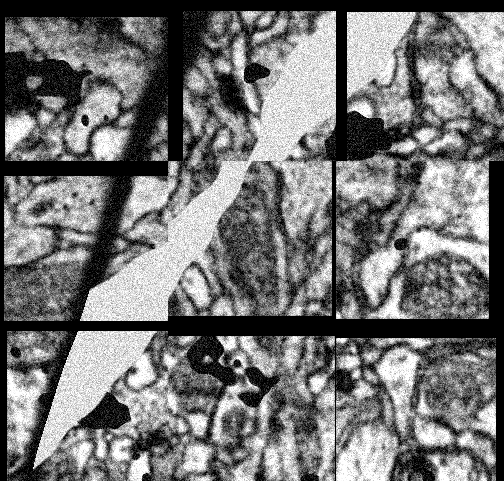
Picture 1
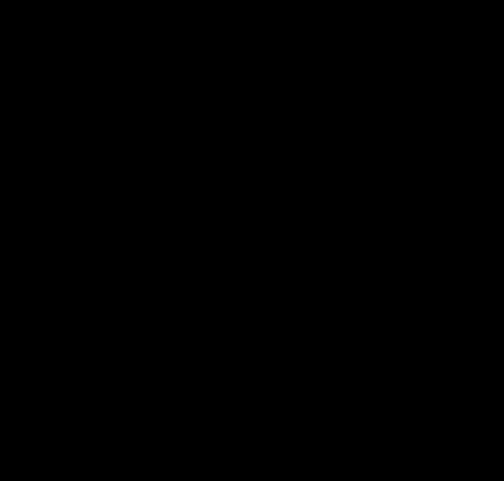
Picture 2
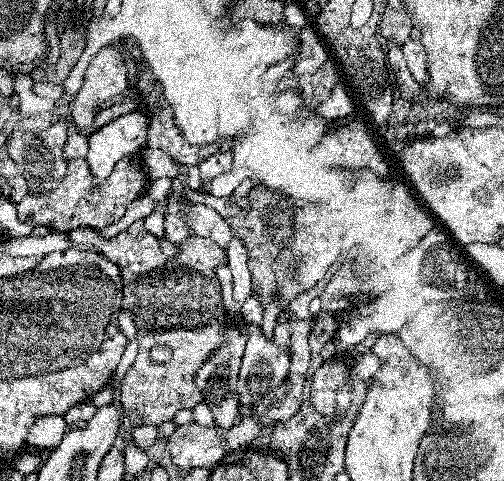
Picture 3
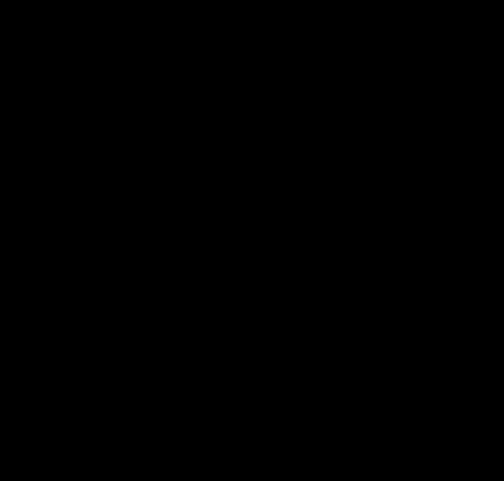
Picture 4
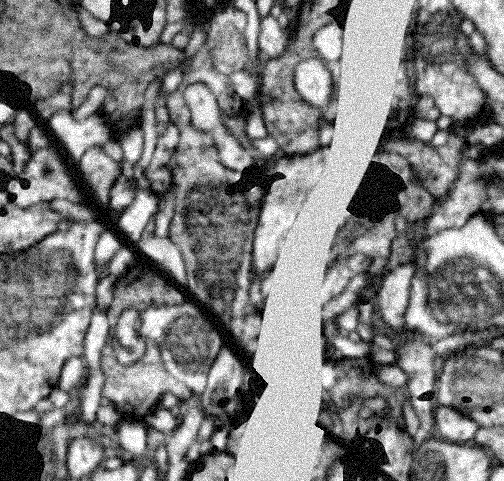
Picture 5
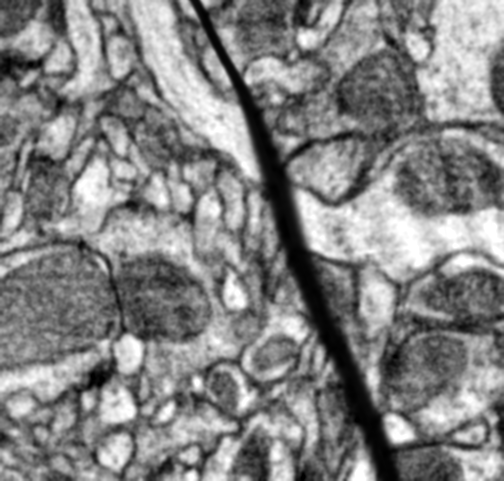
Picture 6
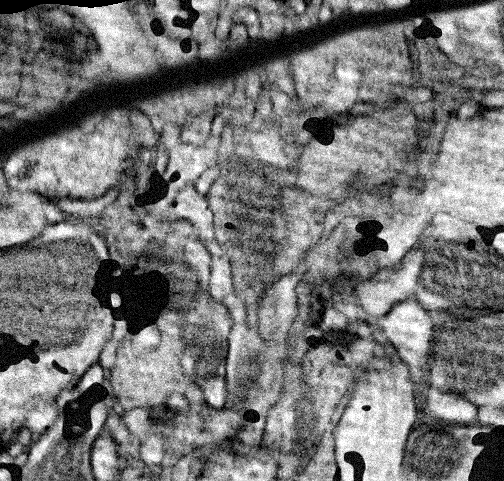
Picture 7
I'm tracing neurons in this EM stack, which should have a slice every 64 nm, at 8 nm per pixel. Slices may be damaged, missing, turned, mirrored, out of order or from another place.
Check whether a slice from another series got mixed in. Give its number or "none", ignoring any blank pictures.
none

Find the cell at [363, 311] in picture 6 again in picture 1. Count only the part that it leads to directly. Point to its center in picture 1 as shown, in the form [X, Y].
[398, 368]

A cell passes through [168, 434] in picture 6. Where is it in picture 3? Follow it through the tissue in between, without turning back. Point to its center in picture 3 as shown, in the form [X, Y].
[192, 447]

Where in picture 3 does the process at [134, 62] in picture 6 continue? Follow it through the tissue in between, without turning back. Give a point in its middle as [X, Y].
[106, 78]

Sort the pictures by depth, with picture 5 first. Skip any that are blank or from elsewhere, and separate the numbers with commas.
5, 1, 7, 3, 6

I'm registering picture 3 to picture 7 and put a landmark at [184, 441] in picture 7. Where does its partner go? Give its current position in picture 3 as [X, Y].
[191, 459]

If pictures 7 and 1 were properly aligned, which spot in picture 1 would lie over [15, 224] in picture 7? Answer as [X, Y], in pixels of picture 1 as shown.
[14, 249]

